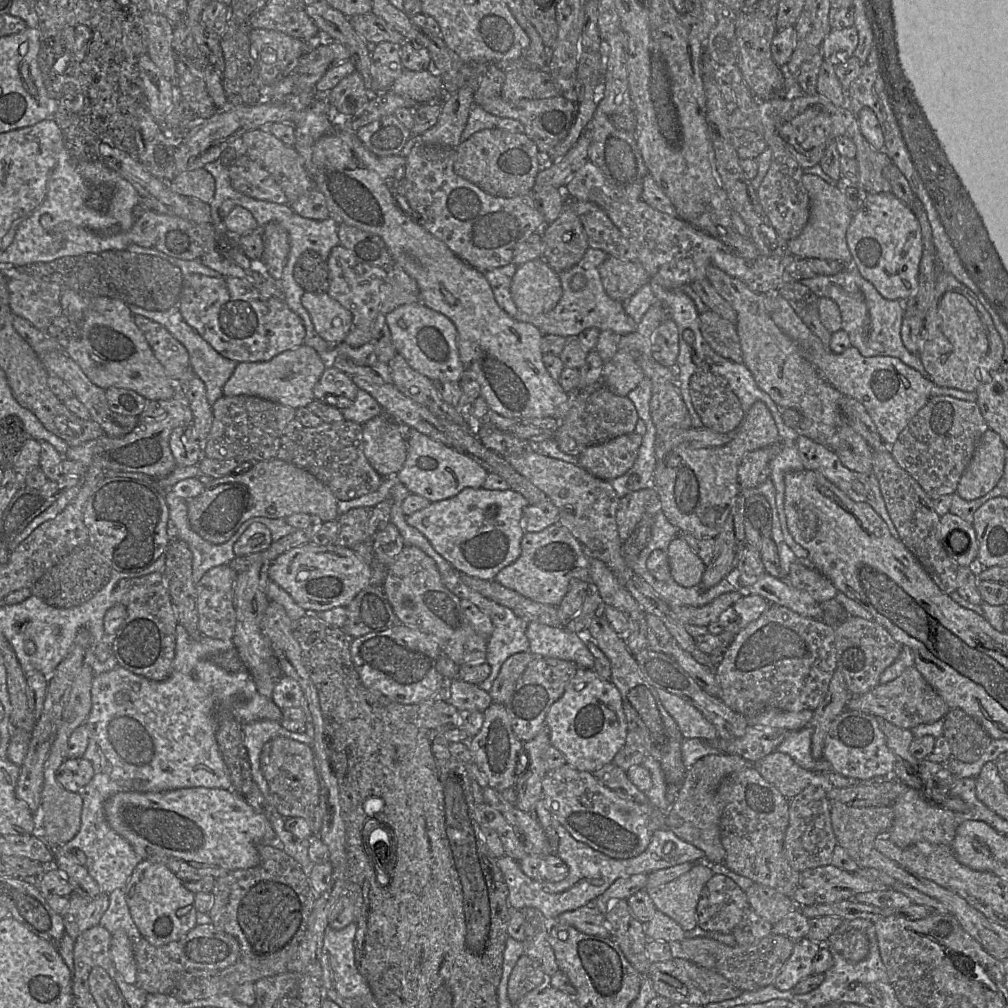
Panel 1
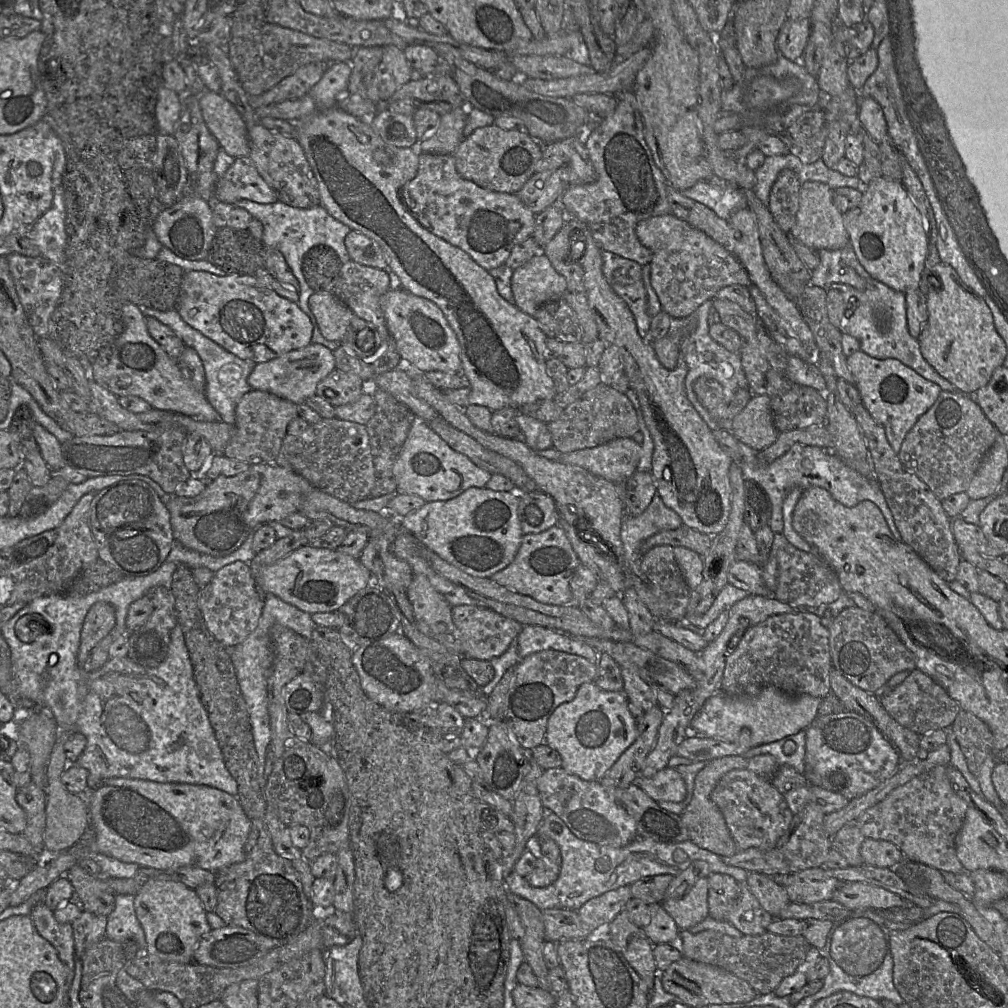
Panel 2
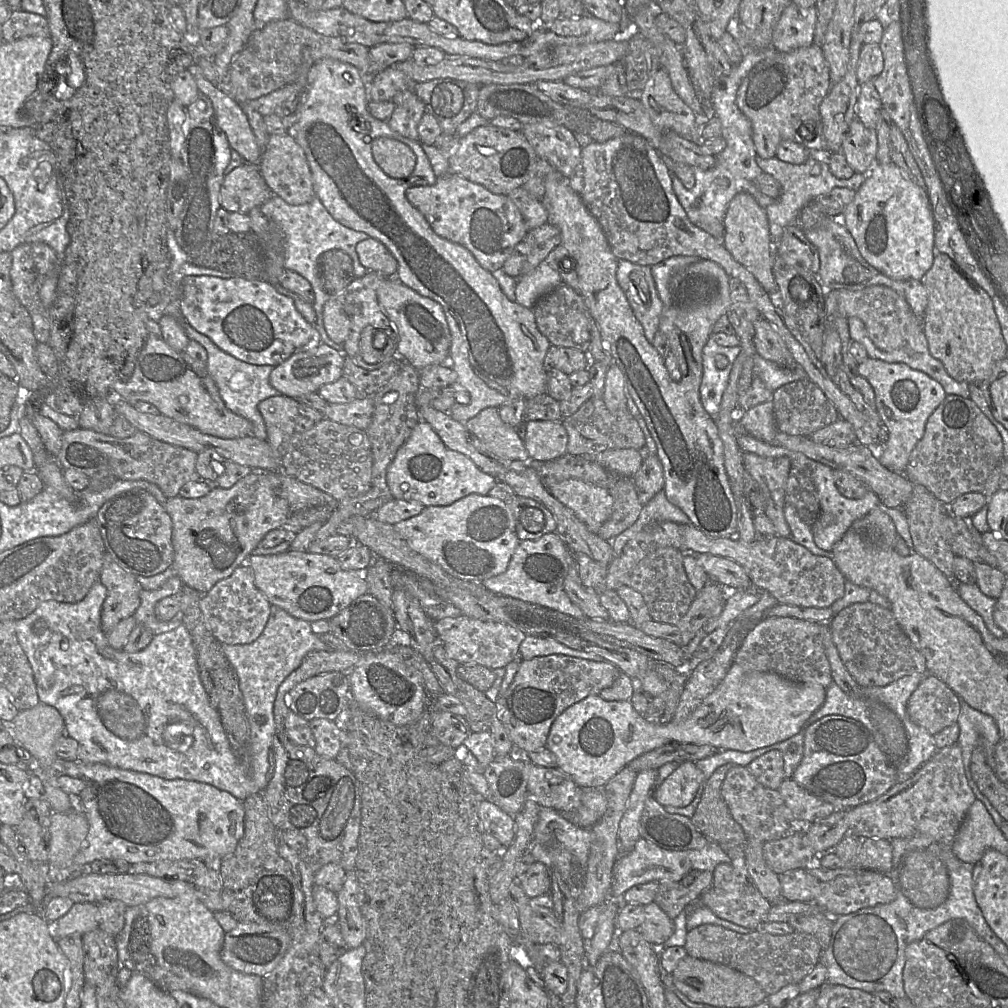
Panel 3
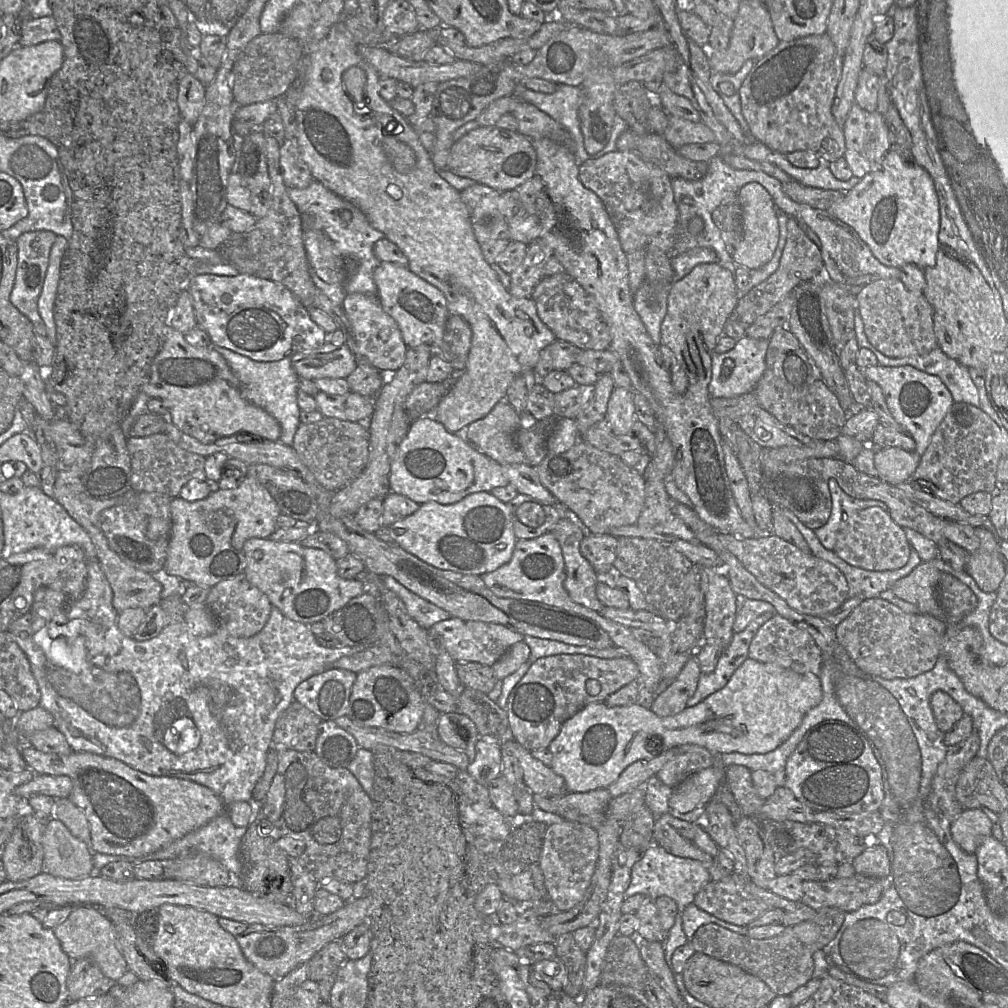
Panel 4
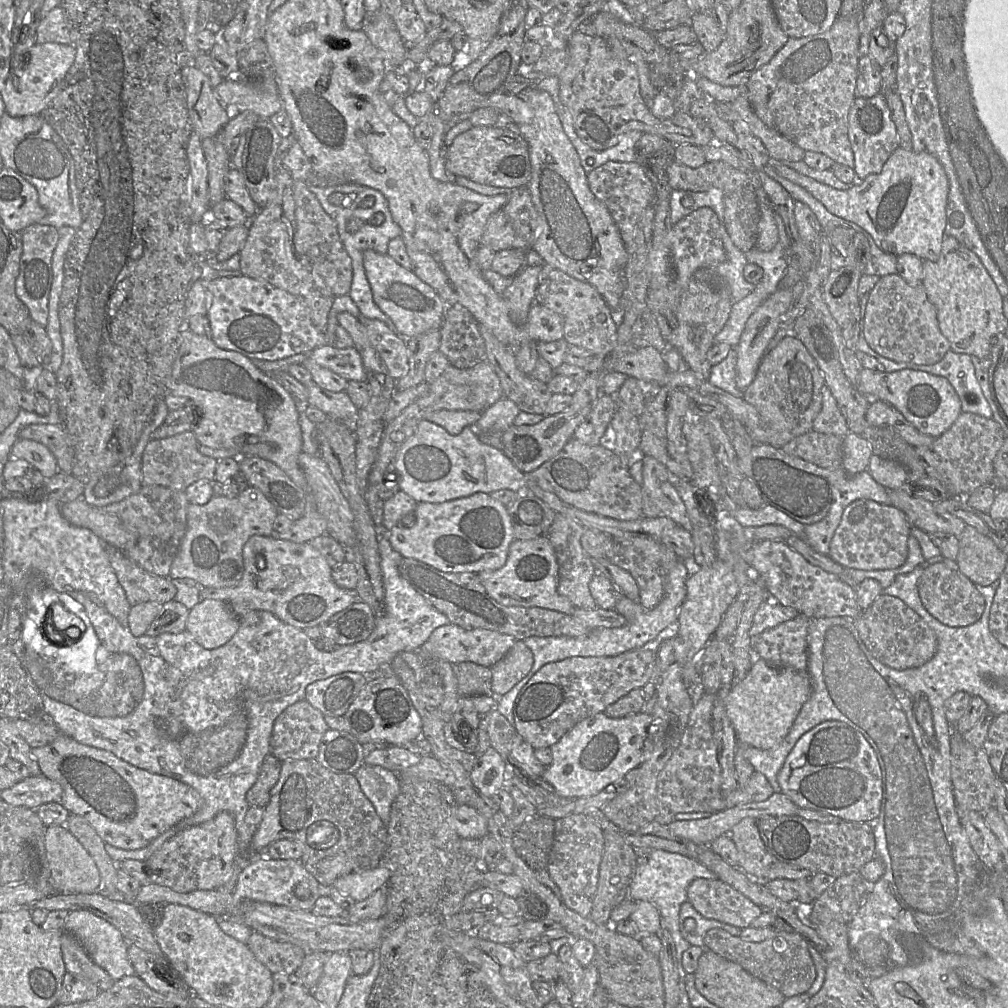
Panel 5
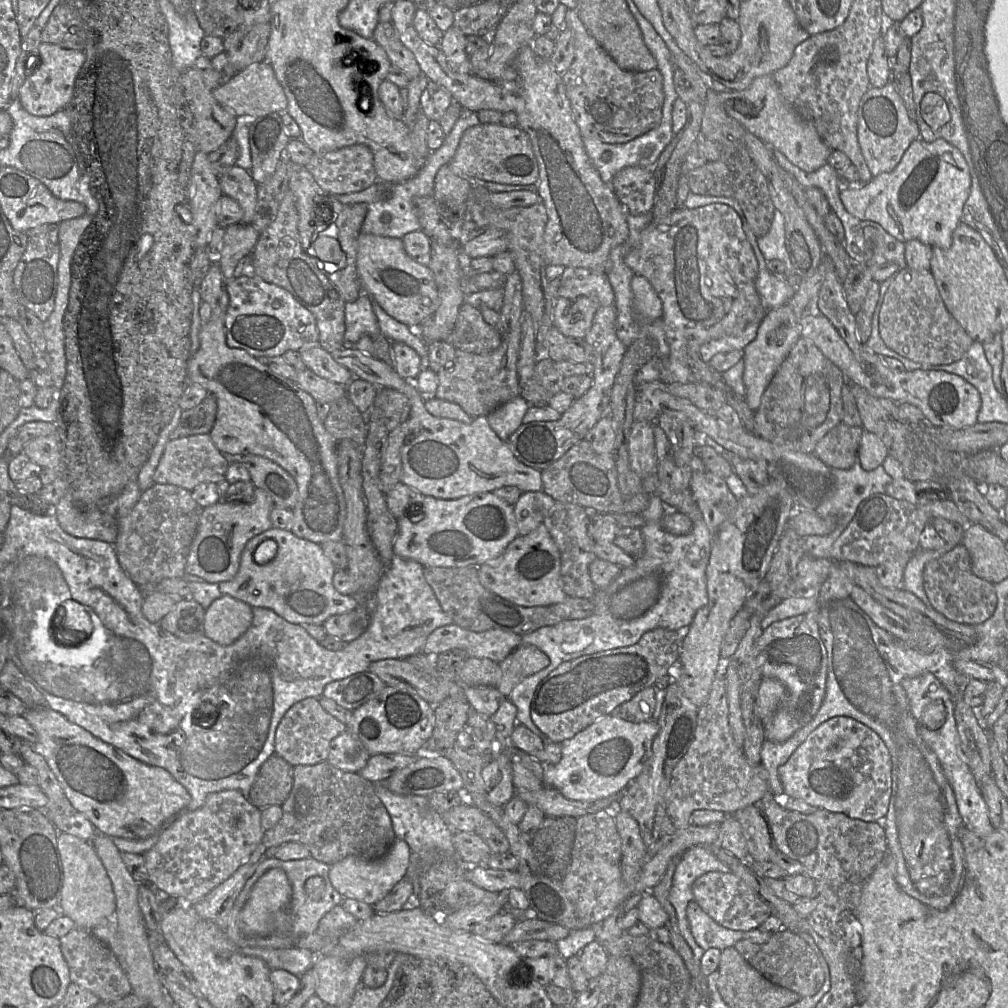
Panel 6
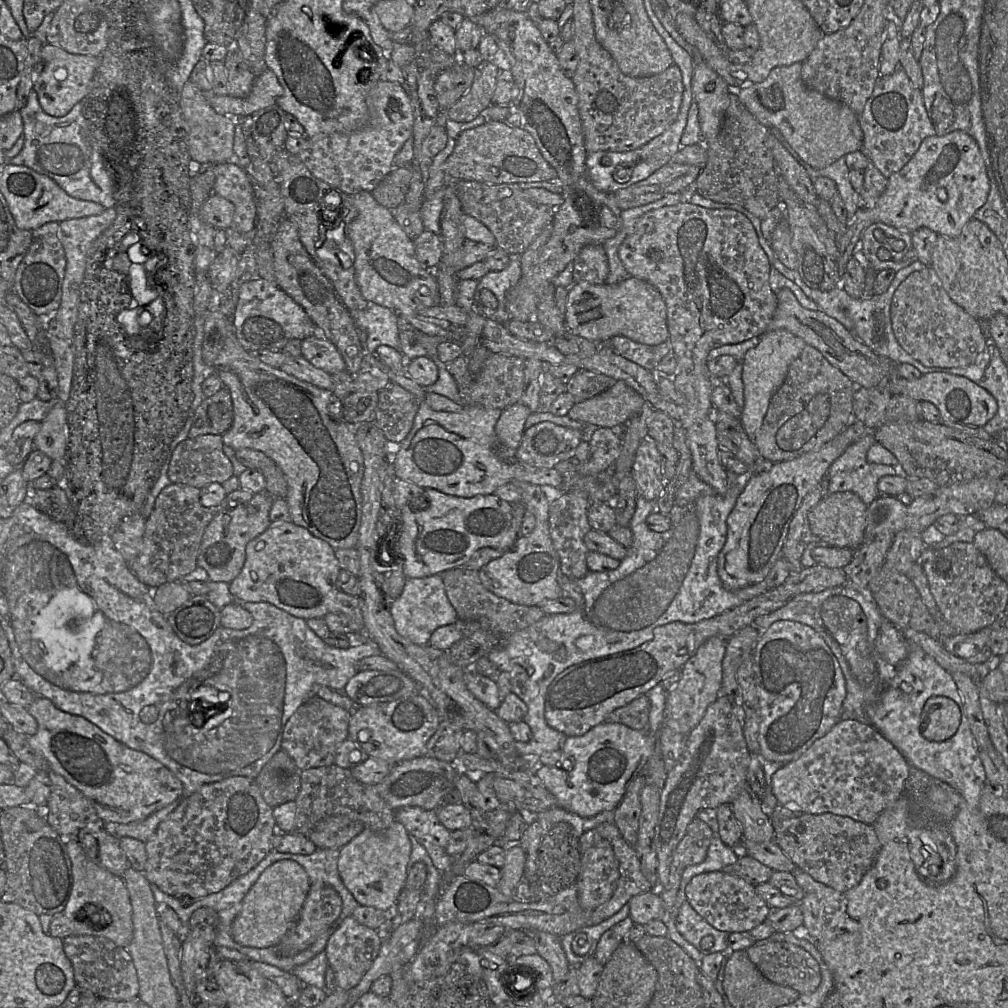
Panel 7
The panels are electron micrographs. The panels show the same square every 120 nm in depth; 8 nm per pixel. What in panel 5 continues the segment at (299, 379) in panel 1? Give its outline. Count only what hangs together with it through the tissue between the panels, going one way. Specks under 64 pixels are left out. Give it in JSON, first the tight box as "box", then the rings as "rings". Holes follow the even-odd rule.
{"box":[307,343,367,381],"rings":[[[327,343],[312,350],[307,356],[318,365],[335,372],[347,381],[367,381],[362,357],[354,347],[337,348]]]}

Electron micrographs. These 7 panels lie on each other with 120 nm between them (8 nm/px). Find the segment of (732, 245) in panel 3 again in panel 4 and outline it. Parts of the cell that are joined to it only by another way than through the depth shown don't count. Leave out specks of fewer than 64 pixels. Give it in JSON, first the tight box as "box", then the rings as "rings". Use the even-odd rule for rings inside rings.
{"box":[732,183,779,270],"rings":[[[748,183],[737,191],[737,197],[742,209],[743,235],[732,252],[737,266],[744,266],[748,270],[755,270],[770,261],[777,247],[779,238],[776,207],[772,196],[759,183]]]}

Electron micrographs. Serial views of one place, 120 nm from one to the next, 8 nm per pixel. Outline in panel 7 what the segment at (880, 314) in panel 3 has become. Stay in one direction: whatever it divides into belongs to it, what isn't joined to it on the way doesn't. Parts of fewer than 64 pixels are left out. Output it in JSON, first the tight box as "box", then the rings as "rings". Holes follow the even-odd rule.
{"box":[890,267,988,367],"rings":[[[931,267],[911,273],[897,287],[890,306],[890,319],[899,345],[925,367],[969,366],[988,344],[980,322],[950,299]]]}

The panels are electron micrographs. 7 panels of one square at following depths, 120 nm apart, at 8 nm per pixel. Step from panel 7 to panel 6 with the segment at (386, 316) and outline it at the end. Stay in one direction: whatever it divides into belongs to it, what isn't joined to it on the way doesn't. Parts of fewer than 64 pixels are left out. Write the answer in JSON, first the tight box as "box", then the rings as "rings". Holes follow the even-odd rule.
{"box":[345,293,381,347],"rings":[[[363,293],[357,300],[345,303],[345,326],[345,346],[354,347],[363,336],[381,334],[370,296]]]}

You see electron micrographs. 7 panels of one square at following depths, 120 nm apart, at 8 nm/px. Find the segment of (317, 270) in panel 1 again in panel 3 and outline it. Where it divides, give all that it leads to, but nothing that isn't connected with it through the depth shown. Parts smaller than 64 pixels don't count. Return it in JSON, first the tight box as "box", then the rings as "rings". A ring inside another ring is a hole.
{"box":[318,249,355,296],"rings":[[[332,249],[322,253],[318,264],[321,285],[331,296],[341,294],[355,278],[352,259],[341,250]]]}

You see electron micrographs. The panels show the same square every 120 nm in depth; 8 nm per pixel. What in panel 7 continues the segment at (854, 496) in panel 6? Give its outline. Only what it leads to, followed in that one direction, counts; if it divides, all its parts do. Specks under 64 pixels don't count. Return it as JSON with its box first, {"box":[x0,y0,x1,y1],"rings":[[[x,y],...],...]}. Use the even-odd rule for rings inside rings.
{"box":[825,432,896,505],"rings":[[[868,432],[849,445],[830,465],[825,476],[828,480],[828,494],[851,491],[866,505],[880,496],[878,480],[886,475],[895,475],[896,470],[890,465],[867,462],[867,451],[876,442],[874,434]]]}

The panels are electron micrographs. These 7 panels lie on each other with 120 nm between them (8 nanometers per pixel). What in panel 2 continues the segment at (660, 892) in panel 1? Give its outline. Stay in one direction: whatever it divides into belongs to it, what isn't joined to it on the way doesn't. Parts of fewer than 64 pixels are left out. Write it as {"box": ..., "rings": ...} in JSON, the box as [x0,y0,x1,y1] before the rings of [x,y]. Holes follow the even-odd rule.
{"box":[662,877,708,930],"rings":[[[708,877],[699,879],[682,898],[664,899],[662,907],[674,919],[680,930],[689,930],[708,914]]]}

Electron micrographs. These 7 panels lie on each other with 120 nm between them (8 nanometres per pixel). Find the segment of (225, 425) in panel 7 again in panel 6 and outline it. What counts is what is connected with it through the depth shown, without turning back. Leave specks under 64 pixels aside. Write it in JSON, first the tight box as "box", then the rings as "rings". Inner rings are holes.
{"box":[170,393,217,440],"rings":[[[208,393],[208,396],[193,408],[181,413],[179,423],[170,434],[170,440],[180,439],[197,434],[209,434],[214,426],[217,415],[217,399],[215,395]]]}

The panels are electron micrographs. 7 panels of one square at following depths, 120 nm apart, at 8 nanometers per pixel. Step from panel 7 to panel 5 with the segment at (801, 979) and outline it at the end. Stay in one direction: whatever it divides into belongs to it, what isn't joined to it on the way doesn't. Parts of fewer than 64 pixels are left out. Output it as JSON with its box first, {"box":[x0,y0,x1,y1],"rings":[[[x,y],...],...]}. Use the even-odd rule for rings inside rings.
{"box":[704,928,816,998],"rings":[[[712,928],[704,935],[704,948],[737,963],[752,976],[779,990],[785,998],[807,992],[816,978],[807,941],[799,934],[779,931],[762,942],[747,942],[724,929]]]}

